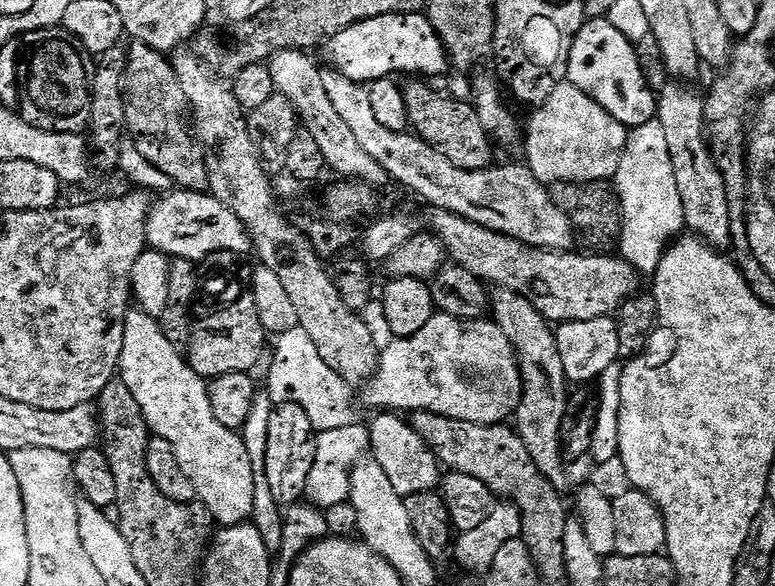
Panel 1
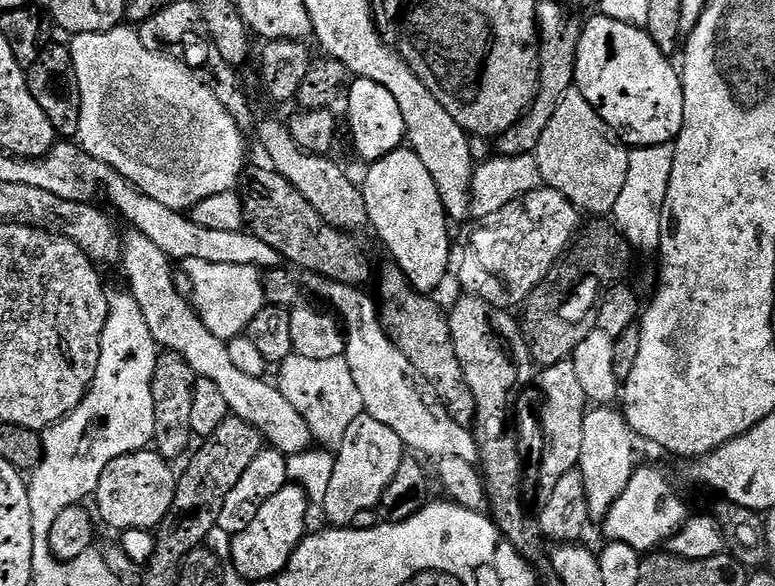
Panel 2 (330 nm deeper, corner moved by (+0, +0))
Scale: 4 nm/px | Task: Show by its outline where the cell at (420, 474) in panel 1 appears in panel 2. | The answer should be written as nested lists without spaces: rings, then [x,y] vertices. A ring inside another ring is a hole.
[[[365,414],[354,418],[354,423],[346,430],[346,438],[342,438],[334,455],[334,475],[326,489],[322,511],[329,525],[348,526],[357,513],[375,509],[380,503],[382,490],[390,486],[390,478],[394,478],[398,466],[406,458],[406,449],[402,438],[398,438],[390,426],[382,426],[378,418]]]

